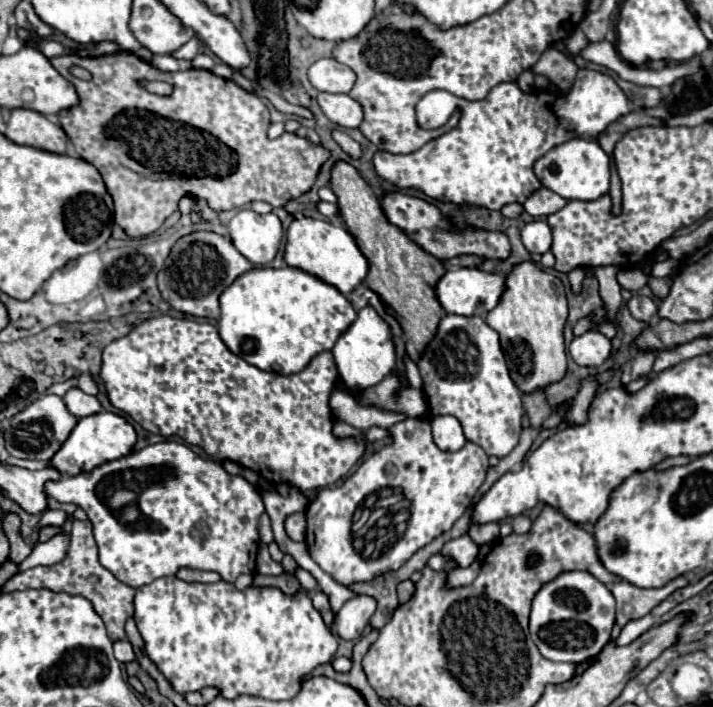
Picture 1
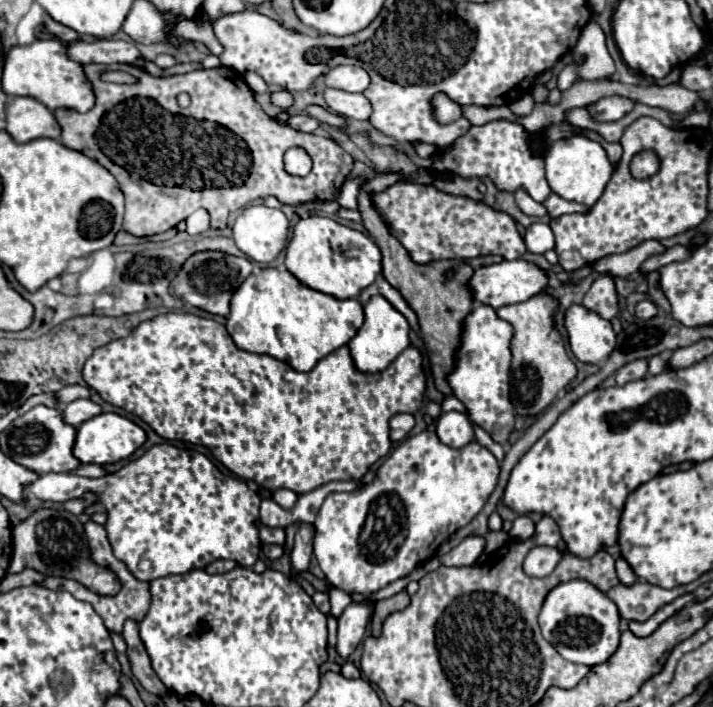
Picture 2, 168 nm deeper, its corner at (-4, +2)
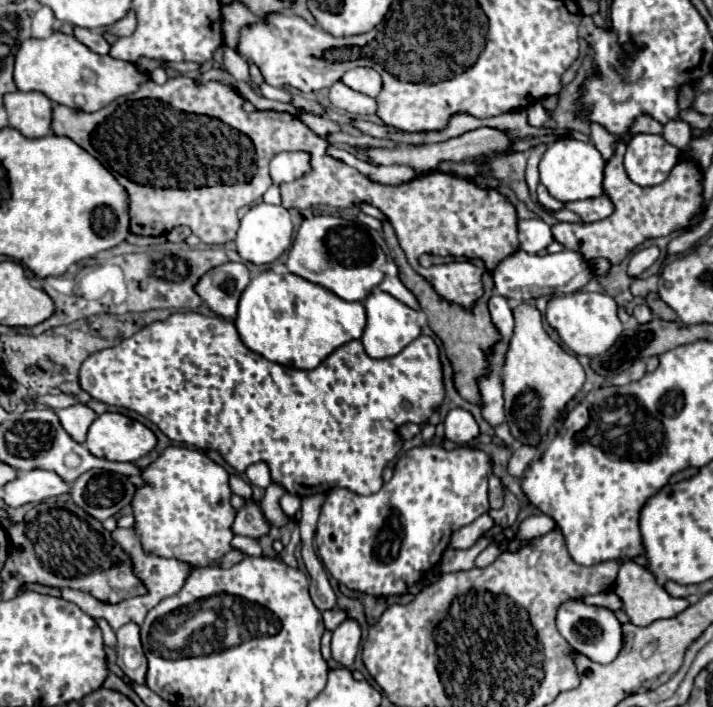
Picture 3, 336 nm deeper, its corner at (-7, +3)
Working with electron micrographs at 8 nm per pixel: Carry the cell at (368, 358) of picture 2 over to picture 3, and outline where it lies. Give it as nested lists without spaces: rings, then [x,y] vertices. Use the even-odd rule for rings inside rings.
[[[374,288],[372,294],[366,298],[366,328],[362,334],[362,344],[364,350],[370,358],[382,360],[382,358],[390,358],[396,356],[398,352],[402,352],[412,340],[416,340],[420,336],[420,326],[418,326],[418,312],[404,306],[402,302],[398,302],[396,298],[392,298],[390,294]]]

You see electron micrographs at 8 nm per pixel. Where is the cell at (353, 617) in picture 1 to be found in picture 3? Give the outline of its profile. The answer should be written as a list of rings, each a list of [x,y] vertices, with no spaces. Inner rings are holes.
[[[354,618],[344,620],[332,632],[332,658],[342,666],[352,666],[360,646],[360,638],[362,638],[362,630],[358,622]]]

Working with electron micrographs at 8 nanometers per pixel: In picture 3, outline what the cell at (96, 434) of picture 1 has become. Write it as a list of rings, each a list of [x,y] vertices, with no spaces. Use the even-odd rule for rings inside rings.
[[[106,412],[92,422],[84,446],[96,458],[134,462],[156,446],[156,436],[138,420]]]

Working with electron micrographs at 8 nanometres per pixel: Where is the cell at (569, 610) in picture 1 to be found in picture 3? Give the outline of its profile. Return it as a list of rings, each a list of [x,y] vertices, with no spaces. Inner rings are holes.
[[[570,598],[560,604],[556,614],[556,628],[560,636],[578,654],[588,656],[592,662],[598,662],[598,664],[610,664],[622,648],[622,624],[614,616],[614,612],[600,606],[590,606],[578,598]]]

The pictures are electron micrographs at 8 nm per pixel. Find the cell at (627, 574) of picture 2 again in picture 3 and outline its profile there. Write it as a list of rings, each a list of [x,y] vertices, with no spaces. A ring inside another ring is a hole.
[[[634,560],[622,562],[618,578],[616,578],[616,586],[614,586],[616,594],[618,594],[618,590],[622,590],[624,610],[630,616],[630,622],[636,626],[650,626],[654,620],[674,618],[676,614],[680,614],[682,610],[686,610],[690,606],[690,602],[686,598],[672,598],[662,586],[656,584],[654,576],[644,566],[636,564]]]

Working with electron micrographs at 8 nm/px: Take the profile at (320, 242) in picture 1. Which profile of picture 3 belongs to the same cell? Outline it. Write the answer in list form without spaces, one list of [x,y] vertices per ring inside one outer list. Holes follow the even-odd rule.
[[[312,216],[300,224],[286,266],[292,274],[334,292],[342,300],[354,302],[364,300],[370,290],[382,282],[384,272],[380,268],[384,262],[386,254],[370,234],[366,242],[366,230],[362,224],[334,216]]]

